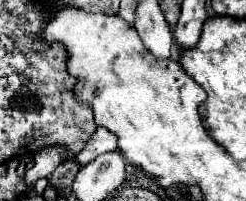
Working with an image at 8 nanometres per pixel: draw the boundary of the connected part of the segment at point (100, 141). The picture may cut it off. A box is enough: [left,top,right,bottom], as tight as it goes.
[77,127,117,167]

